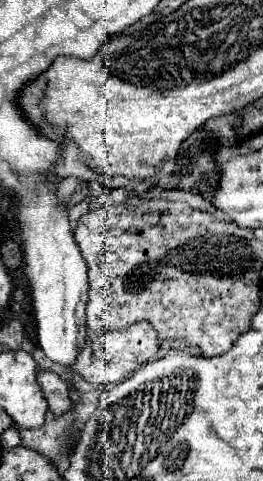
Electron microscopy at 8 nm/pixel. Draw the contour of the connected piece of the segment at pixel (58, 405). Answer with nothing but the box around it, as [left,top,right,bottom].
[38,372,74,416]

